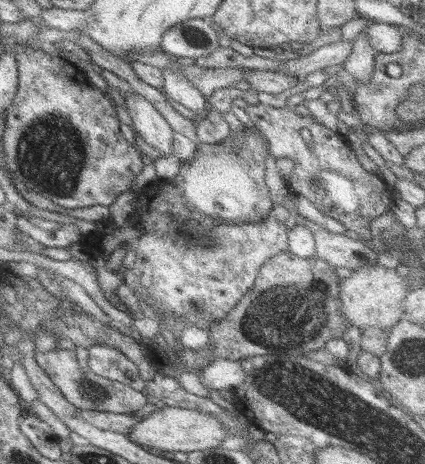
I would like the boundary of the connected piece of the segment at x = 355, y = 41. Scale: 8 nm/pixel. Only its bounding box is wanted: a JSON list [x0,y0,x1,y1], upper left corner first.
[341,29,375,83]

